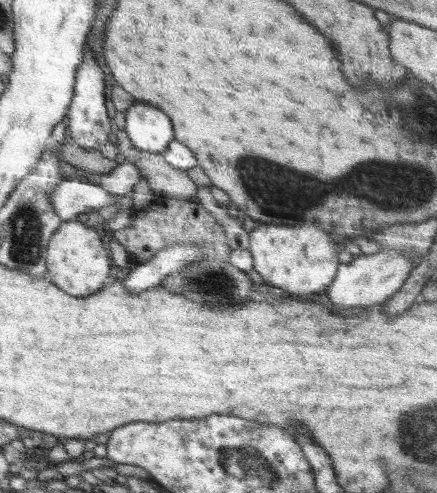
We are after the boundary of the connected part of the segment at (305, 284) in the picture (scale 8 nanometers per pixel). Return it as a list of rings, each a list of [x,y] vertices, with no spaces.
[[[260,226],[254,232],[250,232],[250,243],[247,248],[253,259],[253,270],[272,286],[285,290],[285,294],[311,295],[322,292],[326,286],[332,284],[338,267],[338,250],[336,242],[319,226]]]

